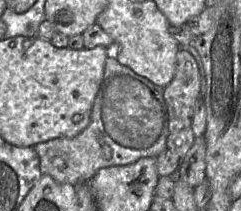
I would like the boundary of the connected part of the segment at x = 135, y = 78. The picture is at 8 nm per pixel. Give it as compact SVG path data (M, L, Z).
M113 56L105 61L104 76L95 97L88 126L73 138L55 138L33 146L42 175L77 186L102 168L124 166L164 151L169 135L164 88L120 64Z

